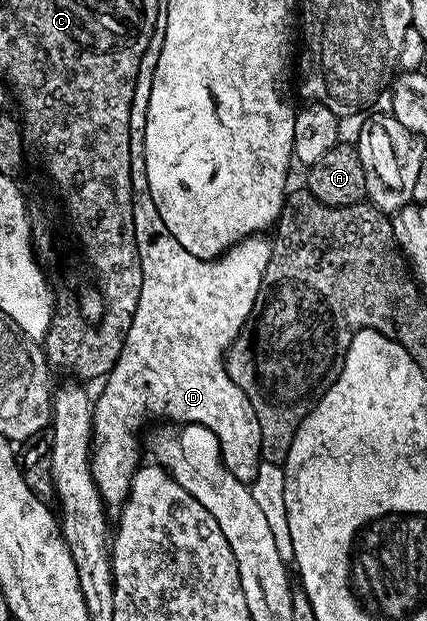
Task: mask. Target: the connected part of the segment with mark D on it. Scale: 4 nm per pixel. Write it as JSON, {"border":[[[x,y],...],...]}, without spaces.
{"border":[[[156,26],[153,30],[153,38],[149,38],[149,46],[145,46],[145,54],[141,58],[141,66],[137,74],[137,82],[133,90],[133,102],[129,110],[129,154],[131,155],[131,187],[133,189],[133,199],[135,202],[135,237],[137,238],[137,250],[139,251],[139,265],[141,266],[141,298],[137,298],[137,310],[133,314],[133,322],[127,331],[127,337],[123,343],[121,354],[117,358],[117,362],[111,367],[105,379],[102,381],[103,389],[99,392],[99,397],[96,395],[93,400],[91,409],[91,434],[93,443],[91,445],[91,473],[93,474],[93,482],[99,491],[99,497],[102,498],[104,505],[108,509],[118,510],[122,508],[124,502],[127,501],[127,492],[131,489],[131,479],[137,467],[135,459],[139,456],[139,448],[135,445],[135,431],[138,430],[139,424],[143,424],[146,420],[151,420],[154,416],[164,416],[167,420],[176,420],[176,425],[182,426],[185,424],[200,424],[209,430],[213,430],[213,434],[219,443],[219,449],[223,455],[223,465],[233,474],[233,478],[237,478],[242,484],[250,485],[251,480],[255,480],[259,476],[259,468],[261,469],[261,426],[257,426],[257,414],[253,410],[253,406],[249,402],[249,398],[245,394],[245,390],[241,390],[241,386],[237,382],[233,382],[233,378],[229,378],[227,373],[227,365],[225,357],[227,348],[233,341],[239,337],[240,330],[245,326],[245,322],[251,317],[251,311],[255,305],[255,299],[259,293],[259,287],[263,281],[265,274],[265,266],[271,257],[271,240],[266,235],[256,234],[249,236],[245,240],[239,241],[234,248],[228,248],[222,256],[213,260],[202,260],[193,254],[189,254],[189,250],[185,250],[185,246],[181,246],[181,242],[177,242],[177,238],[173,238],[173,234],[169,234],[169,230],[165,226],[165,222],[161,222],[161,218],[157,214],[157,210],[153,206],[153,198],[149,194],[149,182],[147,177],[143,175],[143,155],[145,154],[145,129],[147,129],[147,111],[149,110],[149,90],[153,82],[153,70],[157,66],[157,60],[161,54],[161,42],[165,38],[165,30],[161,26]]]}

